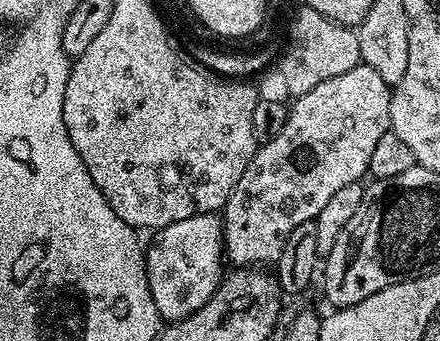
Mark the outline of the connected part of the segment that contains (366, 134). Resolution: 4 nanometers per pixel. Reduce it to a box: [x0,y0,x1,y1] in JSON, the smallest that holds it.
[220,62,391,265]

